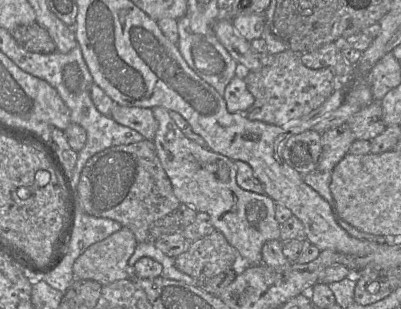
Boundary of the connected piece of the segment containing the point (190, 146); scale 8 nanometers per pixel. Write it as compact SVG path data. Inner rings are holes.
M161 106L151 109L158 122L153 143L177 199L210 216L214 229L220 231L236 249L242 266L261 265L264 243L280 239L281 224L275 217L275 202L265 193L258 194L239 187L235 163L187 138L170 117L169 110Z

